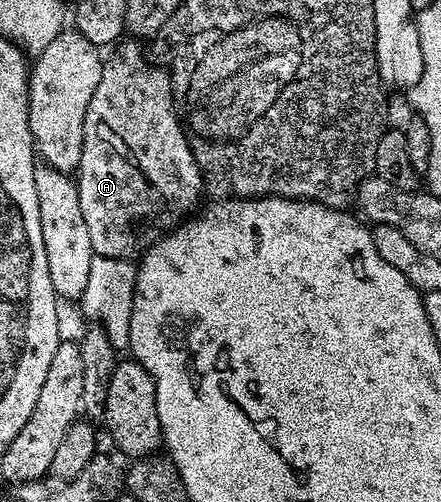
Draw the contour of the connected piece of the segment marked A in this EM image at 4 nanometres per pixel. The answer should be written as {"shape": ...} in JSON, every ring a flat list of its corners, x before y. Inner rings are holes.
{"shape":[[123,42,117,48,117,50,119,49,118,59,107,58,105,60,100,85,96,85,96,93,92,93,92,101,88,101,88,109,84,113,84,149,80,153,76,182,78,184,78,196,80,197,80,213,84,213,84,222,88,224,88,237,92,237,94,254,134,261,145,253,157,239,169,235,179,223,183,222,195,210,194,202,197,201,198,194,200,196,203,194,204,184,202,170,196,165,196,157,192,153,190,142,186,140,185,130,174,105,174,90,170,84,169,74,163,68,161,71,160,68,145,63,142,60,142,51,137,47,137,45,139,46,137,42,134,42,135,44,125,43]]}

